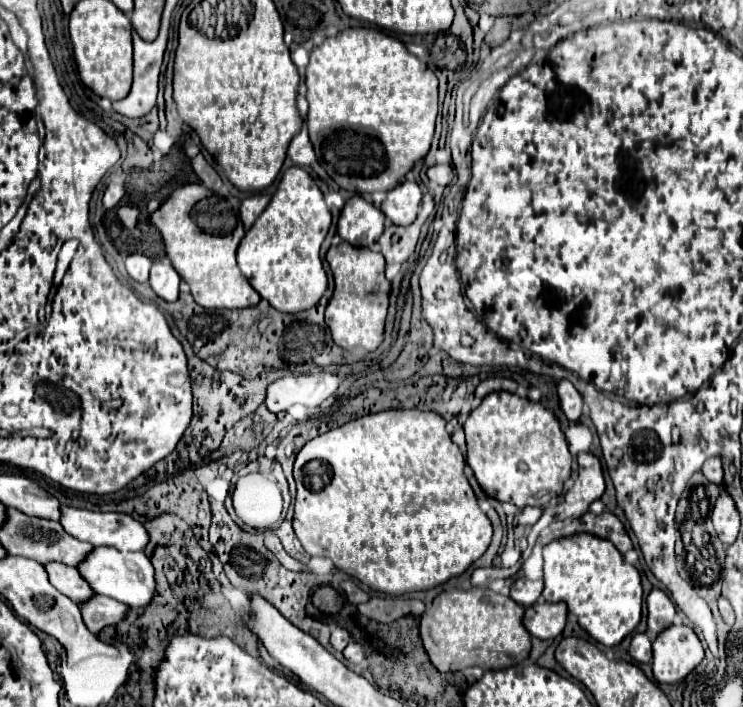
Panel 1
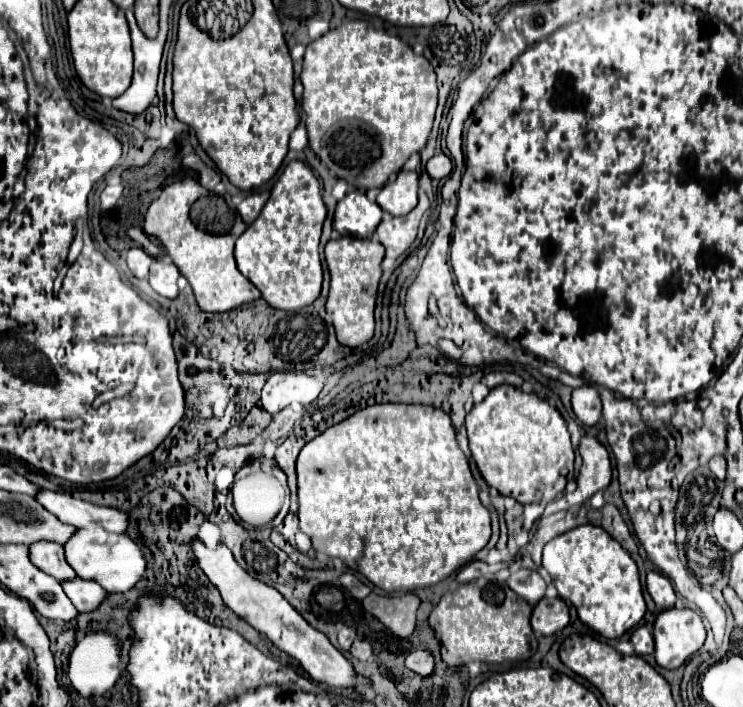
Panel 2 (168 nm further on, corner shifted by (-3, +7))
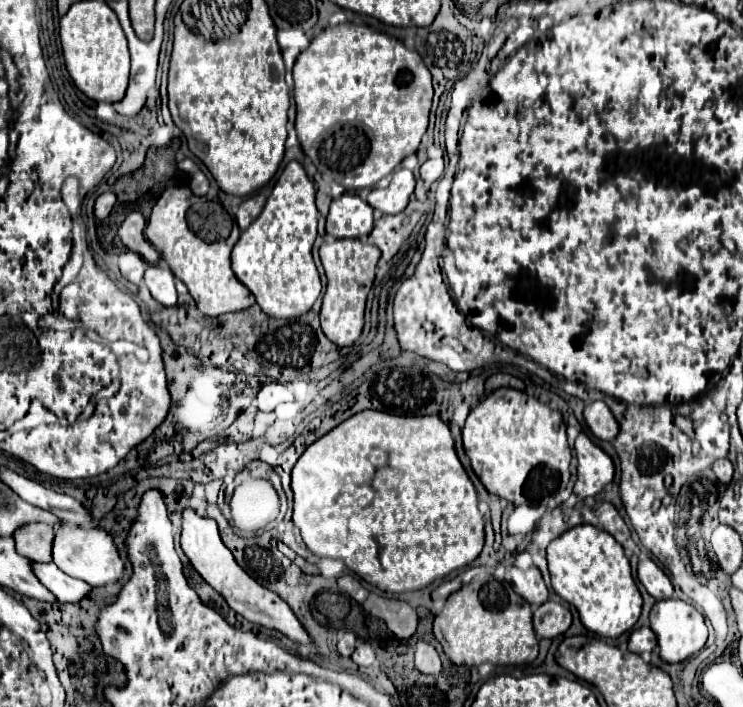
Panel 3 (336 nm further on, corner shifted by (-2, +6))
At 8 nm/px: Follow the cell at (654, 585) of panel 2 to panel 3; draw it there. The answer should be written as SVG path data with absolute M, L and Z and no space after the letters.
M641 557L637 567L637 577L647 589L647 593L655 599L669 599L673 597L673 583L669 575L649 557Z

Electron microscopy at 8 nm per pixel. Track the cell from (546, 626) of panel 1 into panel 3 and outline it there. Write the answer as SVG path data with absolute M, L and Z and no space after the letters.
M547 601L533 613L533 625L537 637L553 639L563 635L571 627L571 611L563 603Z

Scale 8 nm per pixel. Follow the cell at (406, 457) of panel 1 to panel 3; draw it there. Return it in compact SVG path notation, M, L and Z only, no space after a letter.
M361 411L305 449L291 471L293 523L317 557L343 559L369 585L385 593L423 589L469 565L483 549L477 493L457 459L449 427L435 415L397 417Z

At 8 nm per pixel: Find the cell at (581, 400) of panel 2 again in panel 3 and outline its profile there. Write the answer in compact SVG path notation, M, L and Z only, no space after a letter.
M595 401L595 403L587 405L585 411L583 411L583 415L585 415L585 421L587 421L591 433L597 439L609 441L609 443L615 441L615 437L619 433L617 431L619 429L619 423L615 421L613 413L609 411L609 407L603 401Z

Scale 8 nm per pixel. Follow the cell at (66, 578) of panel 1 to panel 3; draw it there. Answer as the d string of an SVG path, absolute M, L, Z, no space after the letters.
M43 523L21 525L13 533L17 553L31 561L37 561L37 563L51 561L53 537L55 537L55 529L51 525L43 525Z

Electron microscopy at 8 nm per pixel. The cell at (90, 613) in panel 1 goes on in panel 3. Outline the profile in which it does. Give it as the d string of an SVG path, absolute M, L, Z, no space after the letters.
M33 563L33 573L63 603L77 603L91 591L91 585L65 575L53 563Z

